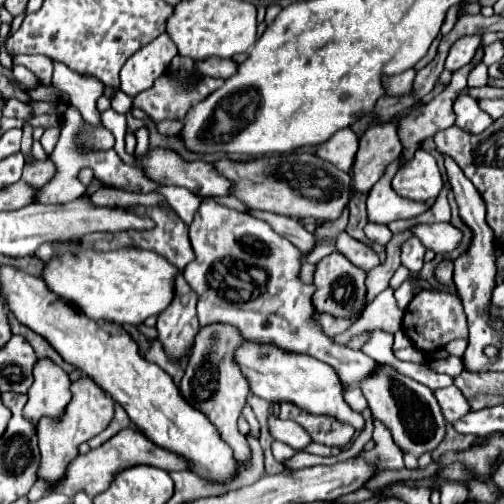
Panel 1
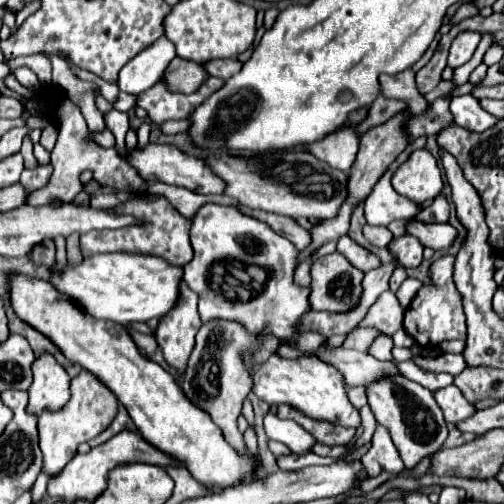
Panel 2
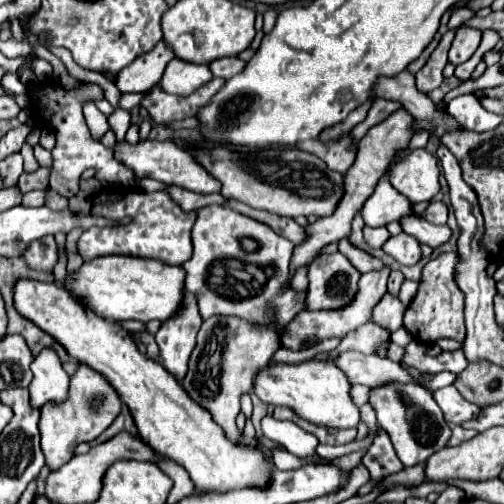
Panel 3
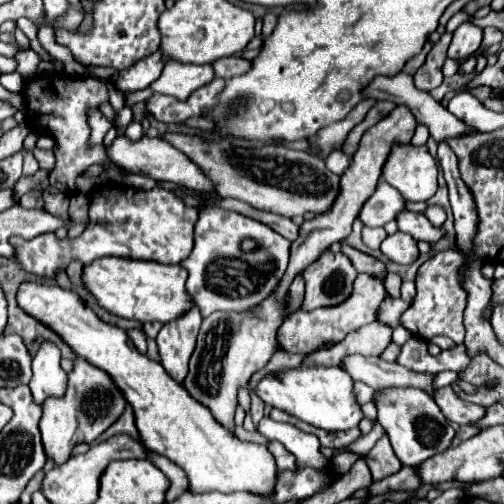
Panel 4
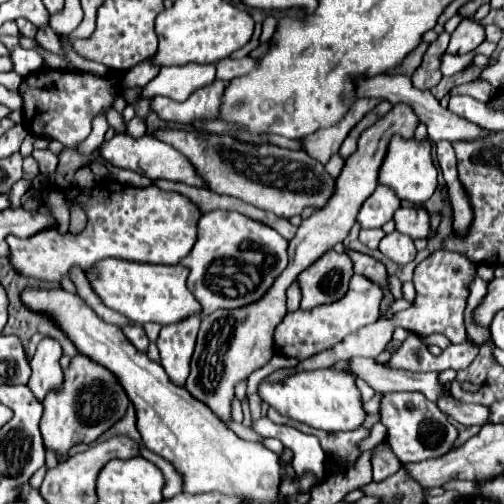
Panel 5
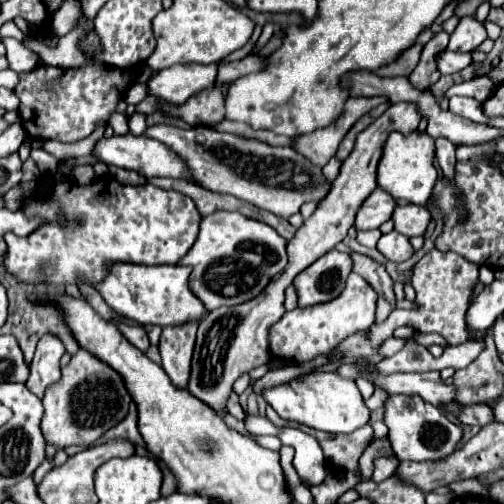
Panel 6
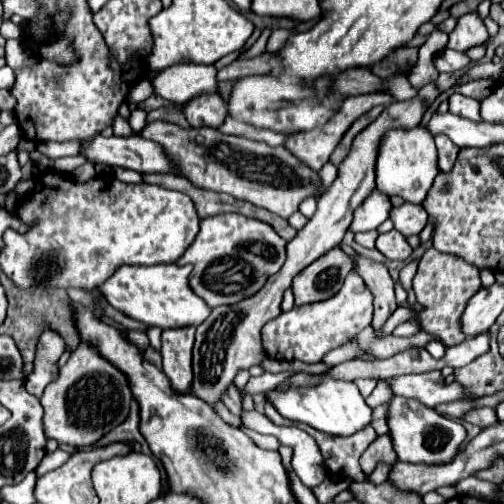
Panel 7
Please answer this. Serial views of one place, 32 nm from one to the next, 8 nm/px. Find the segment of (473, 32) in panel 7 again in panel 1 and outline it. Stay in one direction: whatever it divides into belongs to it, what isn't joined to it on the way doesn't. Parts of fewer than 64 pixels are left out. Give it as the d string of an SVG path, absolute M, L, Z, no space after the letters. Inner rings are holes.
M460 36L450 48L450 54L446 58L446 68L454 72L456 68L462 68L464 64L468 64L468 60L472 60L478 44L480 44L480 36Z

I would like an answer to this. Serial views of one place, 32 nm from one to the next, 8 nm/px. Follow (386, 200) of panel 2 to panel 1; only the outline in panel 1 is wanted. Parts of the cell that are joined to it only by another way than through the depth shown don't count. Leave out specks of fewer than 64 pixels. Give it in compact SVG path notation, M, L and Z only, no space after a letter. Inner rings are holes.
M400 160L390 164L386 168L384 176L372 186L368 200L366 200L368 222L390 224L392 220L400 220L400 218L414 218L428 208L428 204L424 204L424 202L414 202L414 200L402 198L392 190L390 180L396 174L398 164L400 164Z

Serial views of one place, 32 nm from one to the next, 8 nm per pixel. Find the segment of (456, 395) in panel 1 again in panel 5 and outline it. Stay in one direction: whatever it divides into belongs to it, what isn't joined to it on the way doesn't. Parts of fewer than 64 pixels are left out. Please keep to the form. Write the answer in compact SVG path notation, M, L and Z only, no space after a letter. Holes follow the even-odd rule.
M448 396L448 400L438 400L438 408L442 412L446 412L448 416L452 416L456 422L464 424L464 426L484 426L490 418L490 408L488 406L480 406L480 404L464 404L454 400L452 396Z

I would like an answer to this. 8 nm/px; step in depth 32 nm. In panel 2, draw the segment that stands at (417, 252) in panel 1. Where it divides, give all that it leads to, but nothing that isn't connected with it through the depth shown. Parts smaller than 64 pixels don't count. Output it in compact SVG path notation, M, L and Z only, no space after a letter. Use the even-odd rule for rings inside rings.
M410 234L392 238L388 244L388 250L394 254L394 258L404 266L404 268L414 268L422 262L422 250L424 246Z

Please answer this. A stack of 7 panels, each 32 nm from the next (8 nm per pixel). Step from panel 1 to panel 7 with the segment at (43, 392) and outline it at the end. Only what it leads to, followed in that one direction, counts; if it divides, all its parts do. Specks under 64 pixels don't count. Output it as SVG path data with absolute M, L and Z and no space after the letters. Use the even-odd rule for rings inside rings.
M50 328L42 332L42 336L38 338L38 346L36 346L36 358L34 358L34 372L26 378L26 390L40 398L44 388L56 378L56 362L60 358L60 354L64 352L64 340L58 332L52 332Z

